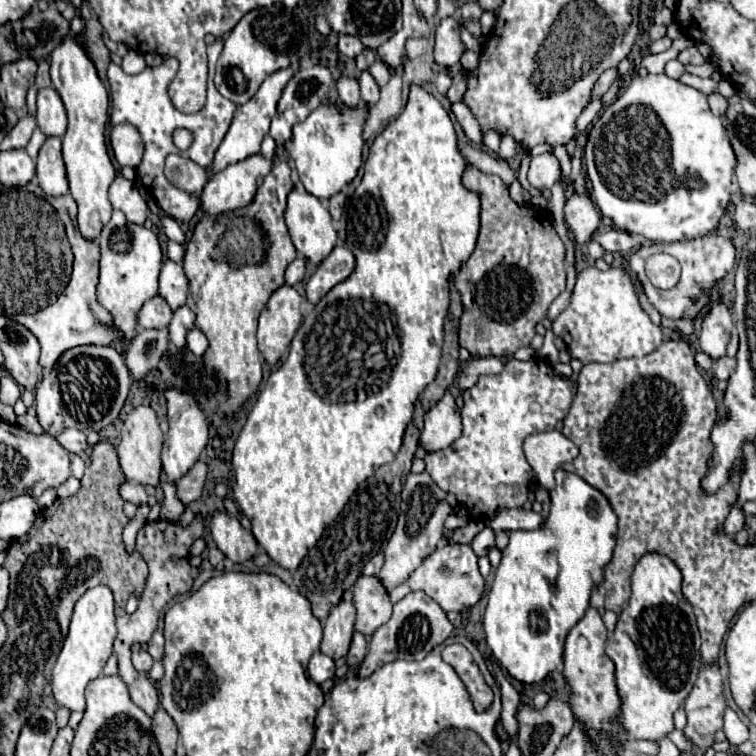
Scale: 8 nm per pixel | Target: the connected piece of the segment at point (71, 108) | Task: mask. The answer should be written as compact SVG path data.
M81 16L71 20L71 36L61 42L51 54L51 80L53 88L61 94L69 126L63 136L63 162L69 182L69 192L77 202L77 226L85 240L97 240L103 226L111 218L111 202L107 190L117 174L105 146L106 124L109 120L109 92L97 76L93 62L85 56L85 50L75 42L75 36L83 30Z

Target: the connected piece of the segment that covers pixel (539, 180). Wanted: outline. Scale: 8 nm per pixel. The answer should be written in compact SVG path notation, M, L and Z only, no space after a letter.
M541 154L531 158L529 182L537 190L549 190L561 176L559 160L553 154Z

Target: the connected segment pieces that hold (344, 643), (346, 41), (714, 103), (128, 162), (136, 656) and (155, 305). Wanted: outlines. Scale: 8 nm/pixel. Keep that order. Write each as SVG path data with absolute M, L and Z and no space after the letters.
M339 602L331 610L323 626L321 652L333 660L347 656L353 636L353 624L355 624L355 606L351 602Z
M341 34L339 36L339 52L343 56L357 58L363 50L365 50L365 46L361 44L361 40L357 36L349 36L349 34Z
M711 94L709 96L709 106L711 106L711 112L719 118L725 118L725 112L727 112L727 106L729 102L721 96L721 94Z
M129 124L113 126L109 138L111 138L111 148L113 148L113 156L115 156L117 164L121 168L125 168L125 166L137 168L143 158L143 142L141 142L137 128L133 128Z
M135 650L135 652L133 652L133 666L135 666L137 672L147 674L147 672L151 670L151 666L153 666L151 654L149 654L147 650Z
M159 294L147 300L137 314L139 328L165 328L169 320L171 320L171 308Z

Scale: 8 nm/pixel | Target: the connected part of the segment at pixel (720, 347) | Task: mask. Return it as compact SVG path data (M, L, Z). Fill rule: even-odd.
M721 302L715 304L711 312L705 316L699 336L699 346L707 356L711 356L711 360L725 356L731 328L733 328L733 314Z

